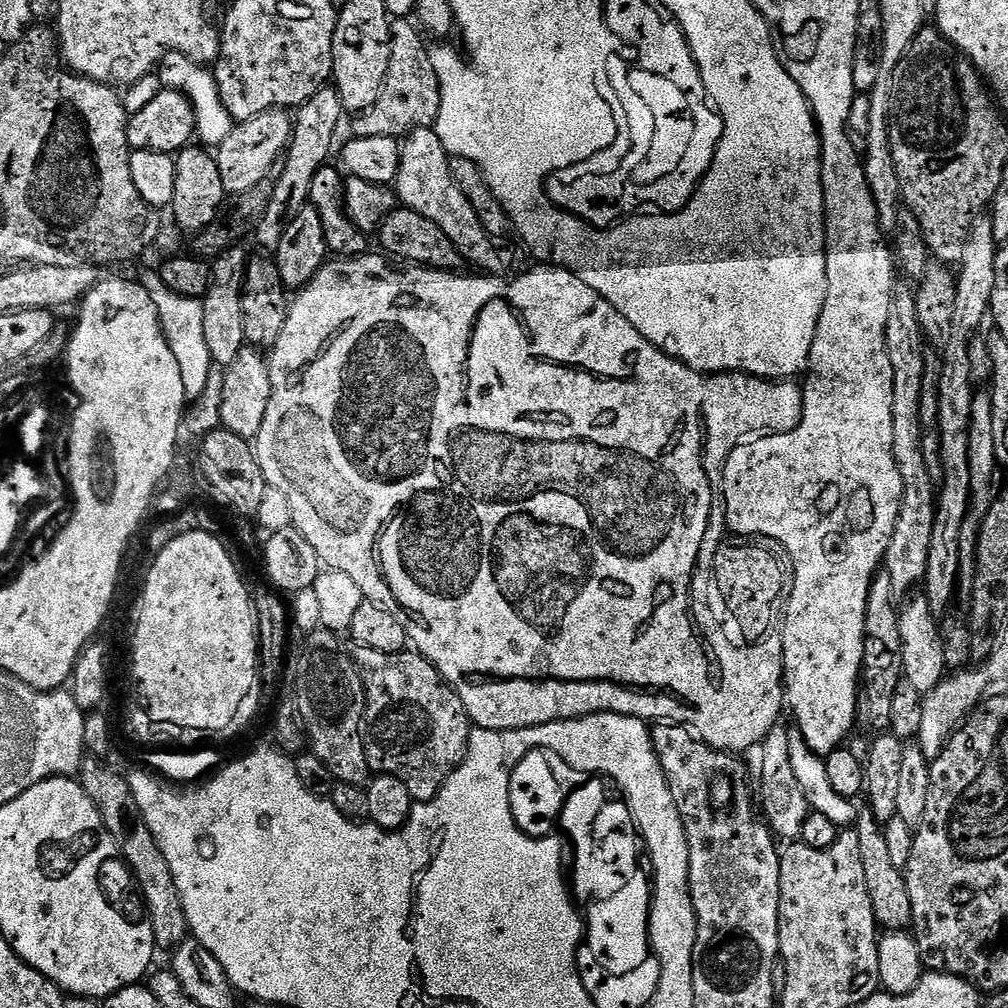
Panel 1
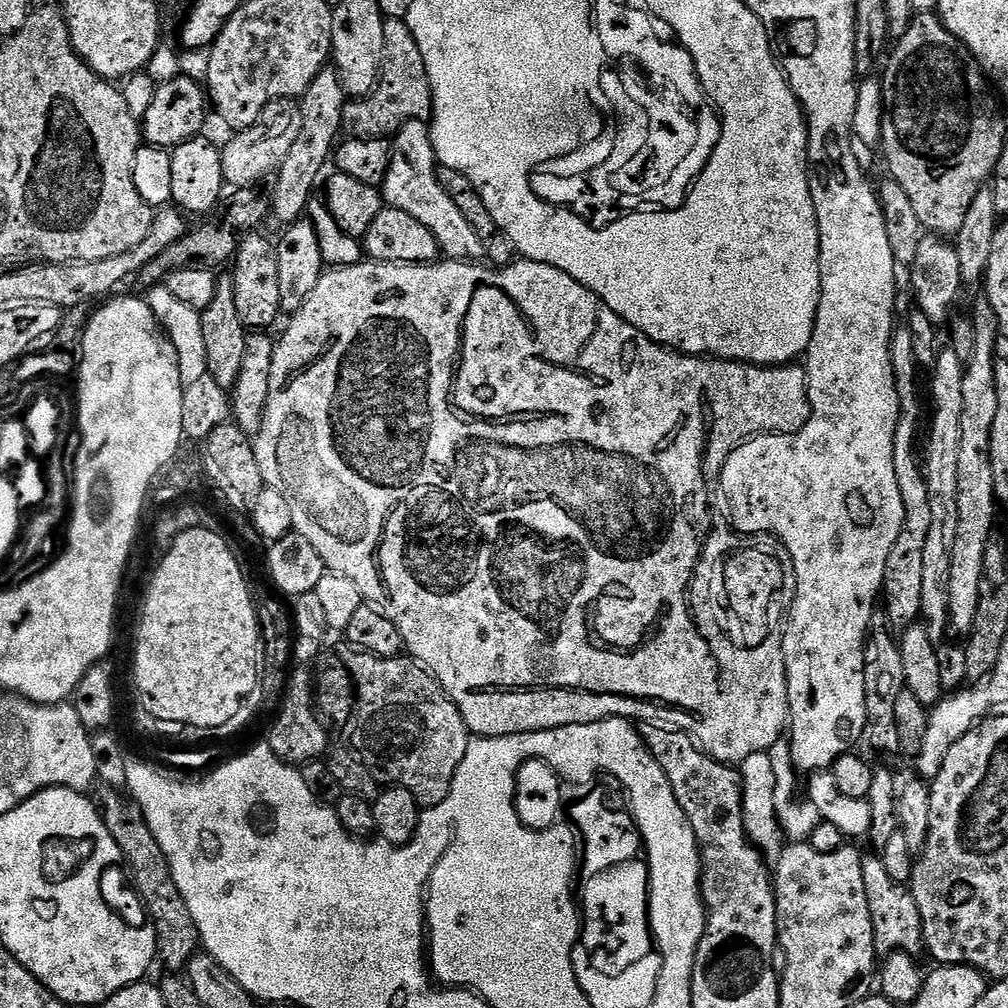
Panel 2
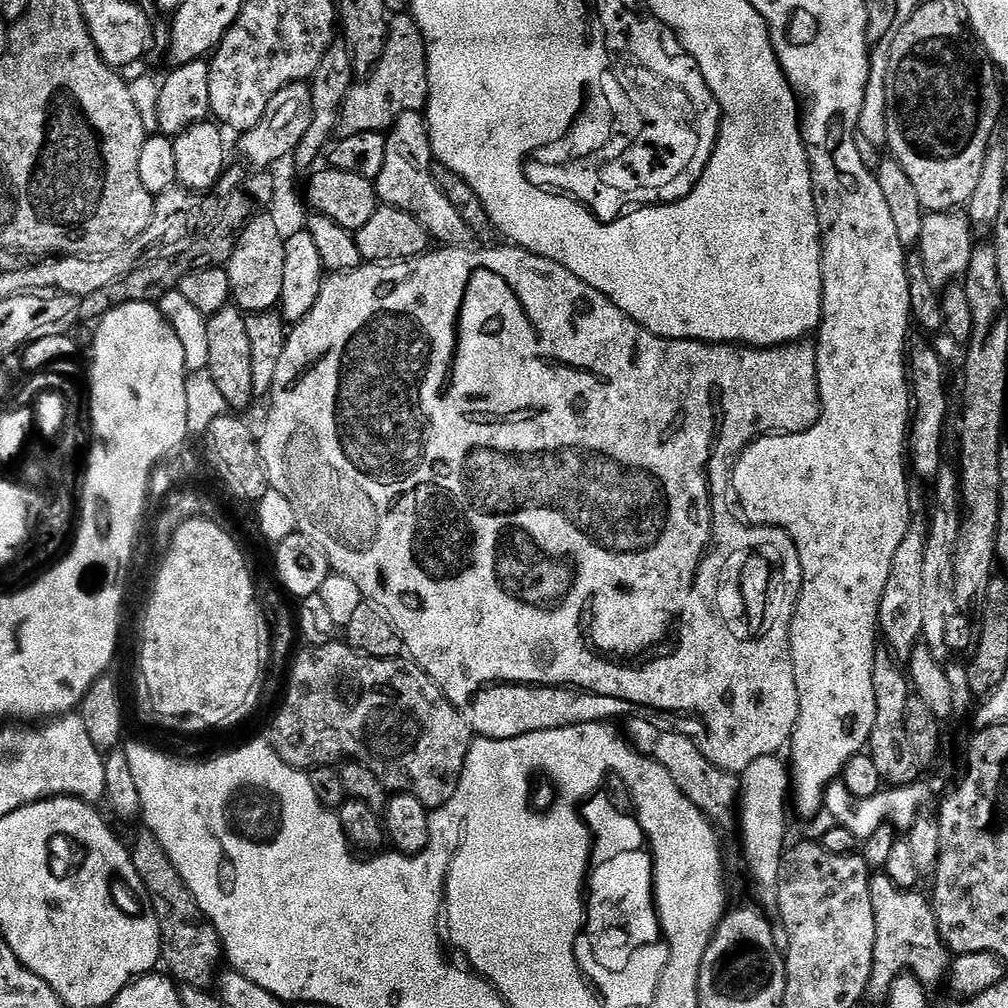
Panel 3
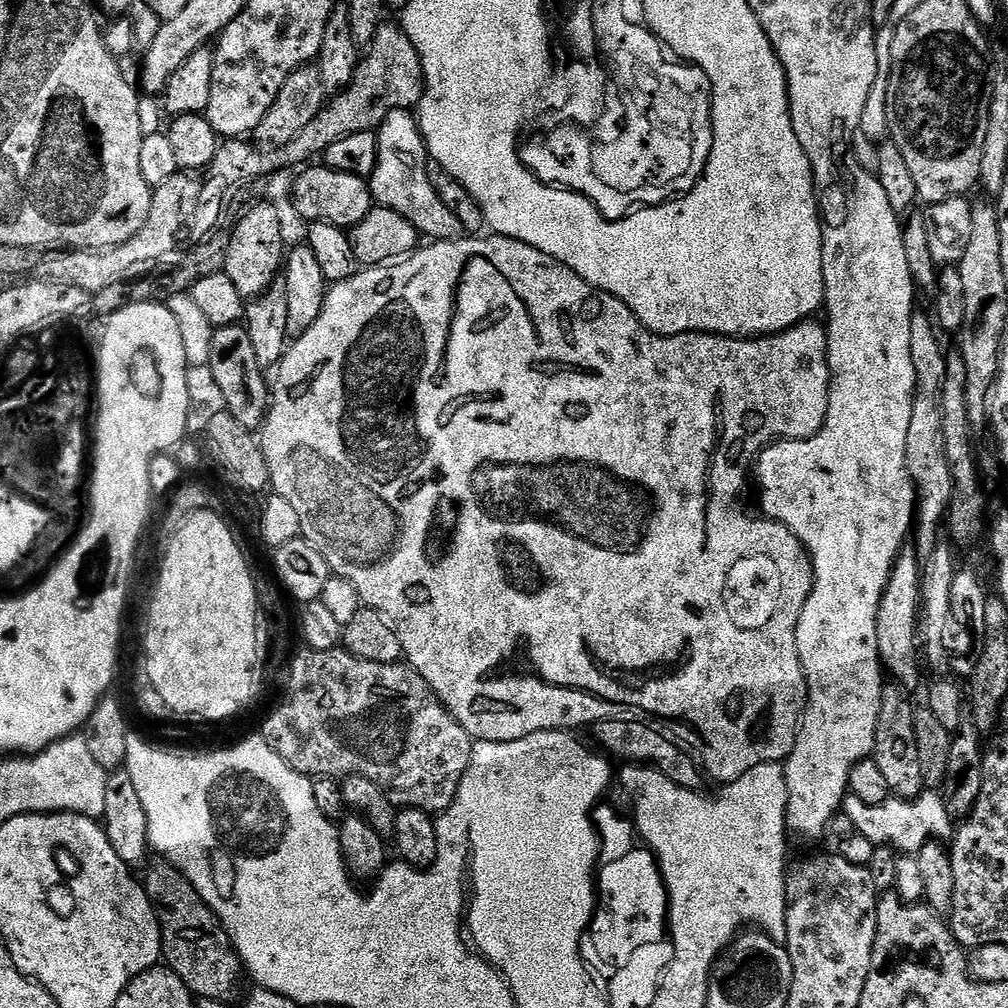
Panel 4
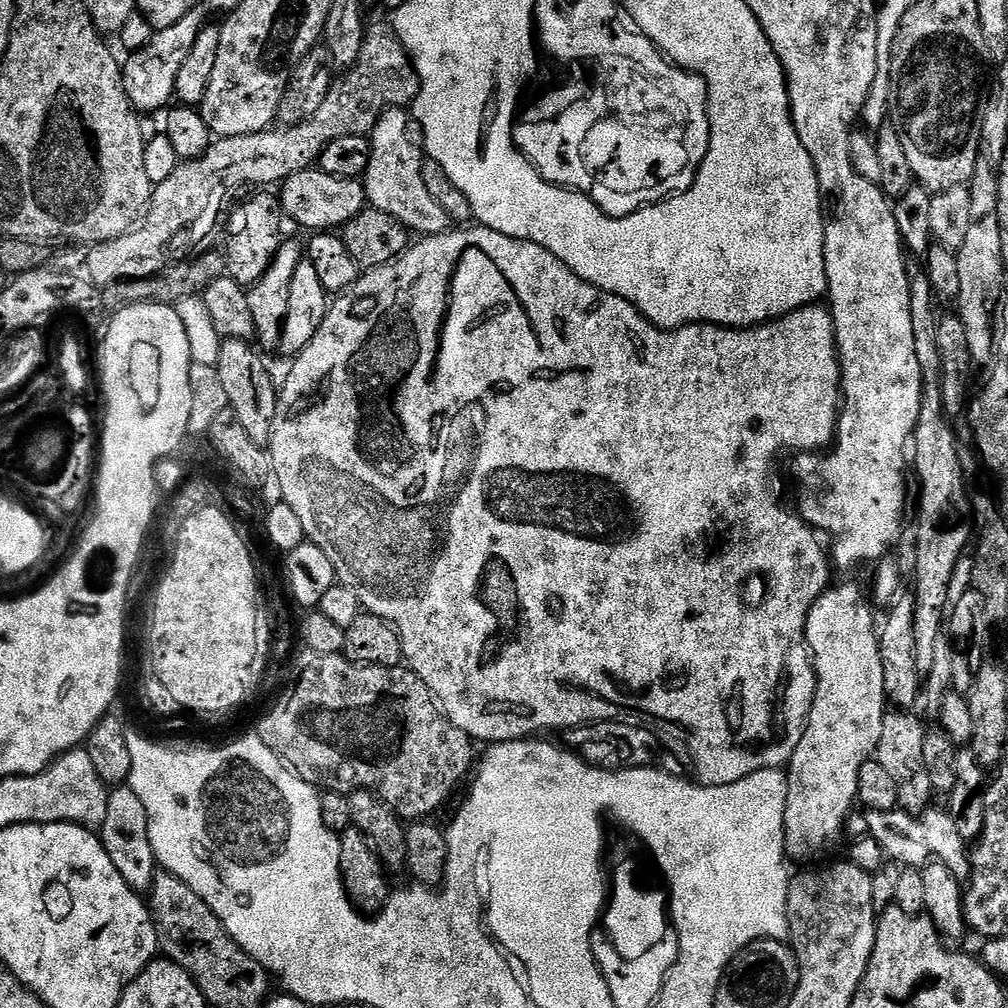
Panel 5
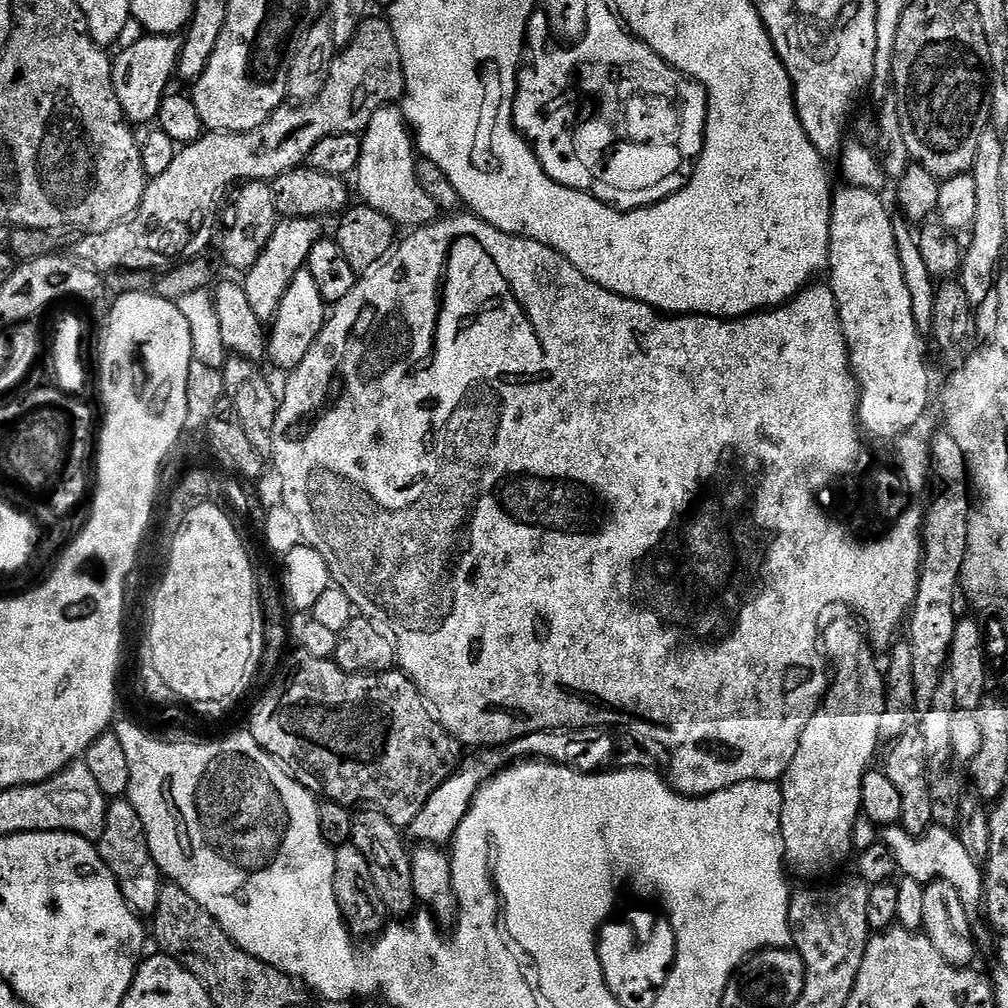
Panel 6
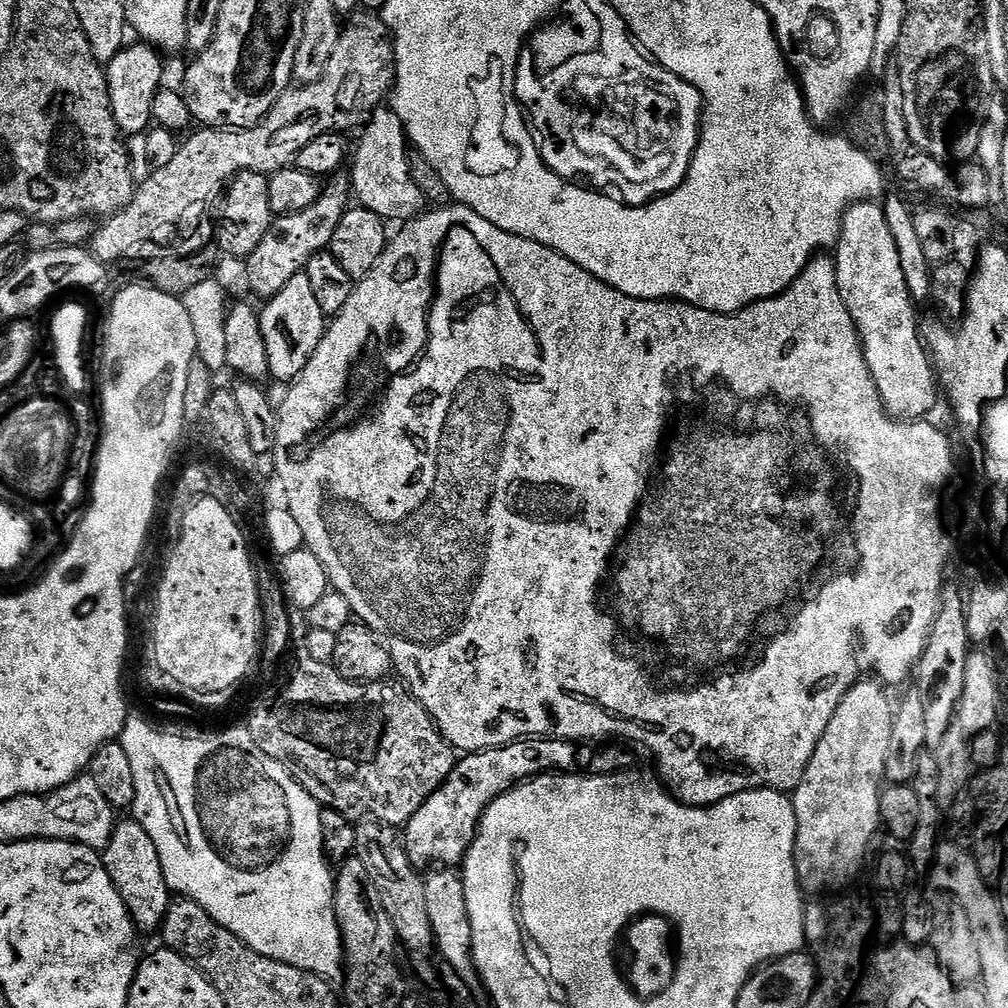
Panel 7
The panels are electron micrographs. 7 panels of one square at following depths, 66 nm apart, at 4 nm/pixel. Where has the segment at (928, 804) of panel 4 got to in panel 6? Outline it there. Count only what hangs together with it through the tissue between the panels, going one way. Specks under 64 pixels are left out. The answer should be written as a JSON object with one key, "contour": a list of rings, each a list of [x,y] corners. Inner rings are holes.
{"contour":[[[888,826],[883,829],[882,842],[894,854],[896,867],[905,877],[916,879],[923,885],[932,880],[950,882],[950,886],[958,890],[966,914],[973,920],[972,935],[977,941],[984,942],[990,933],[989,925],[981,919],[984,912],[984,870],[981,861],[972,857],[973,849],[963,845],[955,831],[933,826],[921,836],[913,836],[903,826]]]}

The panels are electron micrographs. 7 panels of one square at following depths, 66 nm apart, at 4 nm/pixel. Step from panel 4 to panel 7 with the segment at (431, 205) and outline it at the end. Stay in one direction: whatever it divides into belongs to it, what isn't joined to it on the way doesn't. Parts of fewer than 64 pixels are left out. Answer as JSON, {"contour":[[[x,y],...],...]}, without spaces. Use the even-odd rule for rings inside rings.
{"contour":[[[380,107],[369,115],[359,133],[360,145],[356,148],[356,157],[353,155],[350,160],[350,166],[352,164],[350,188],[355,199],[356,196],[360,199],[357,201],[363,208],[378,214],[381,221],[415,220],[425,211],[426,204],[424,204],[424,192],[416,185],[416,180],[412,177],[412,168],[408,165],[410,144],[405,137],[404,127],[398,114],[393,112],[391,107]]]}

